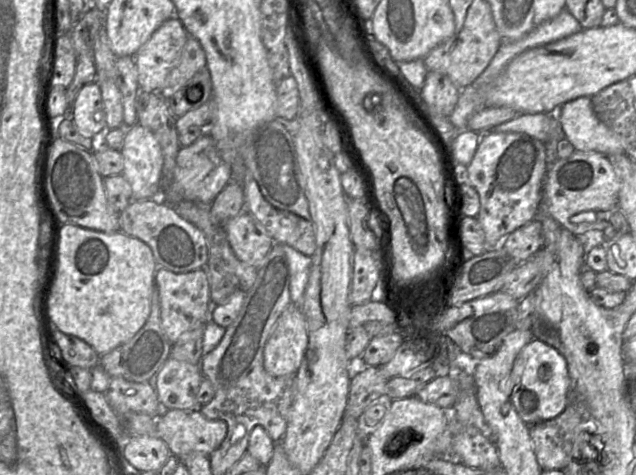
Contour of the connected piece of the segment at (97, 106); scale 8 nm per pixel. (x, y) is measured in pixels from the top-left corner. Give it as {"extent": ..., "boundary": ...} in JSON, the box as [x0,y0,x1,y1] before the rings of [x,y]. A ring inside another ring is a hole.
{"extent":[70,81,107,138],"boundary":[[[97,81],[79,91],[70,109],[70,118],[85,135],[101,138],[107,130],[101,89]]]}

